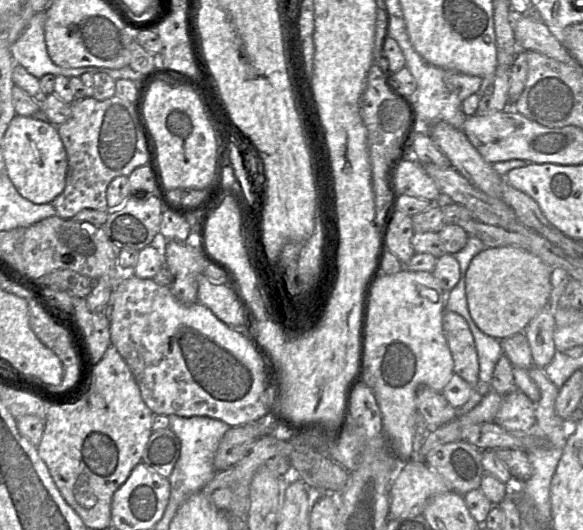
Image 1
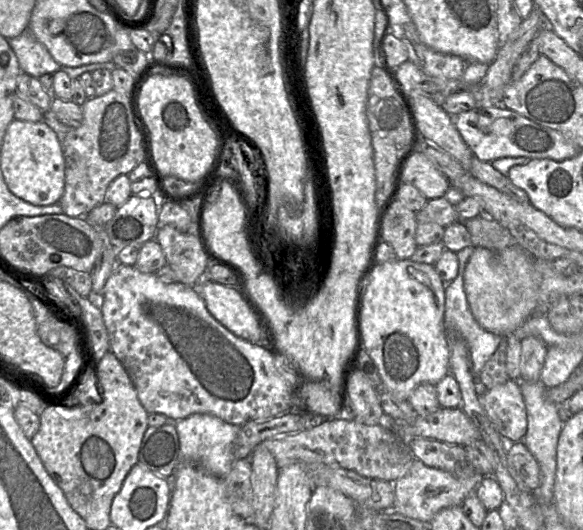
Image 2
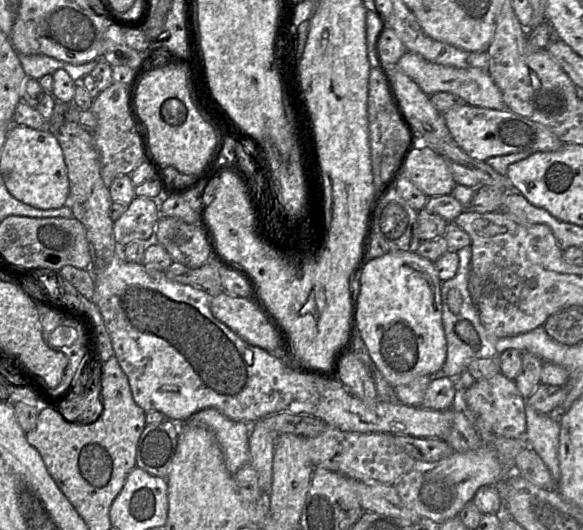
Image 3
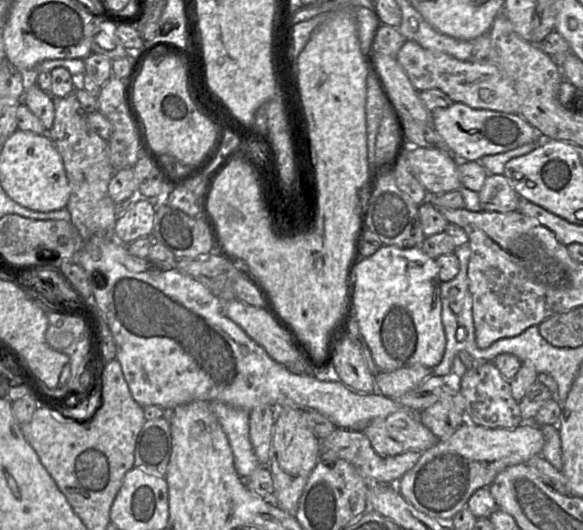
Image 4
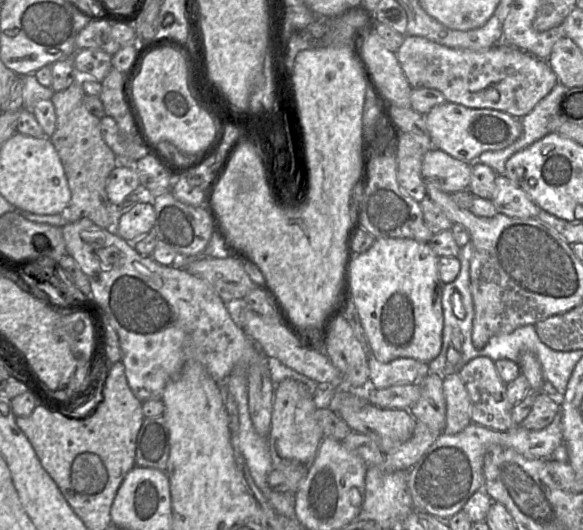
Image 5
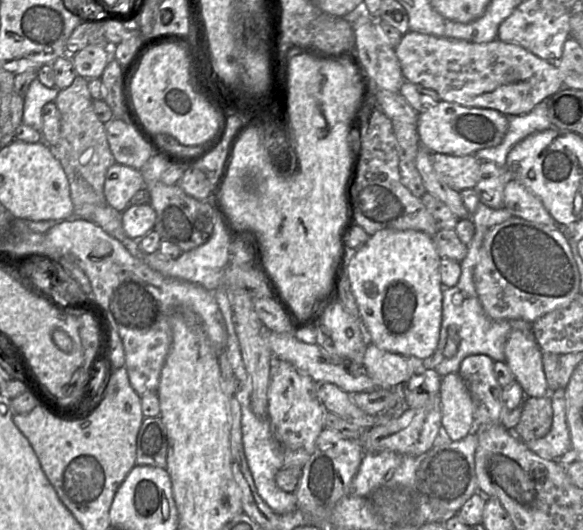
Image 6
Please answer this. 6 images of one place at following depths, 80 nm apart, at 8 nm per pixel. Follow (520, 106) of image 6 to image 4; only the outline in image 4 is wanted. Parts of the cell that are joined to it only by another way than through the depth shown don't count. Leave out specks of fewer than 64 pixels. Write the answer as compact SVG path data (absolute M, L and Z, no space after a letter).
M411 40L405 41L395 58L418 92L439 89L454 102L473 109L518 114L519 98L512 81L488 60L460 61L448 54L425 49Z

